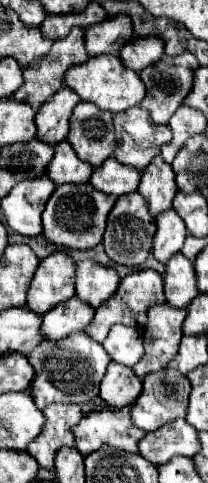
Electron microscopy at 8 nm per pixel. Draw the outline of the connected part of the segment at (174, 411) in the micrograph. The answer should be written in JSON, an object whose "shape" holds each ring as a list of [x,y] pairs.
{"shape":[[[165,368],[161,372],[151,372],[149,376],[145,376],[143,380],[143,390],[141,390],[141,396],[135,400],[135,404],[131,406],[131,418],[133,418],[133,424],[145,432],[151,432],[151,430],[157,430],[161,428],[163,424],[175,420],[175,418],[183,418],[187,414],[187,398],[189,398],[189,392],[191,392],[191,386],[189,386],[189,380],[179,374],[177,370],[171,370],[171,368]]]}

